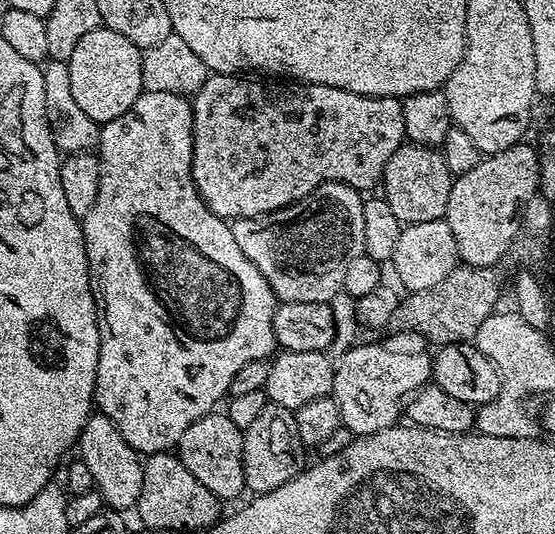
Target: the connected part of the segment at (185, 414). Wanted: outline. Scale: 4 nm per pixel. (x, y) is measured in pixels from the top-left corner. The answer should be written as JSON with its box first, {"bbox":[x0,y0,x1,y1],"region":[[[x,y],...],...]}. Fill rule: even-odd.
{"bbox":[82,92,278,454],"region":[[[165,92],[140,93],[126,114],[118,114],[110,122],[100,128],[98,155],[100,157],[100,181],[98,182],[98,198],[94,198],[94,206],[90,214],[82,218],[84,229],[84,245],[88,255],[88,273],[90,286],[96,303],[96,317],[100,331],[100,353],[98,354],[98,370],[96,371],[95,407],[99,415],[110,418],[118,426],[122,438],[134,451],[141,454],[167,452],[175,449],[180,443],[182,434],[190,430],[198,418],[208,415],[217,407],[220,399],[228,396],[230,382],[234,382],[234,374],[246,366],[251,360],[268,360],[277,351],[278,345],[274,338],[274,314],[277,298],[272,288],[262,278],[258,266],[242,254],[238,242],[234,242],[232,225],[225,217],[214,214],[208,209],[208,203],[200,196],[192,177],[192,155],[194,154],[194,130],[192,129],[192,100],[187,96],[166,94]]]}

